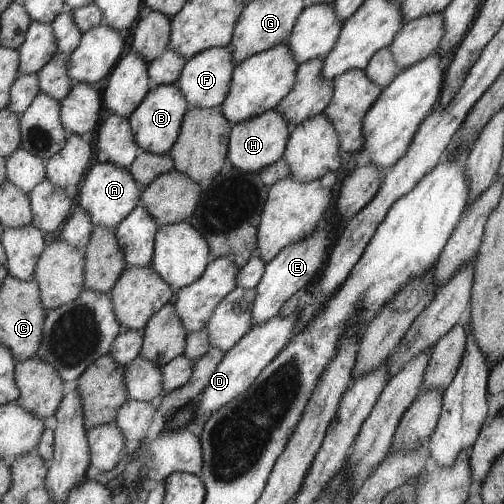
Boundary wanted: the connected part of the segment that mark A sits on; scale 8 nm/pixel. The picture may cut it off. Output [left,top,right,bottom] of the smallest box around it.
[78,161,144,228]

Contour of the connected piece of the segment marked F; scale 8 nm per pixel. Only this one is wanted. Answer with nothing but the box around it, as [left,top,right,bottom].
[177,46,235,109]

